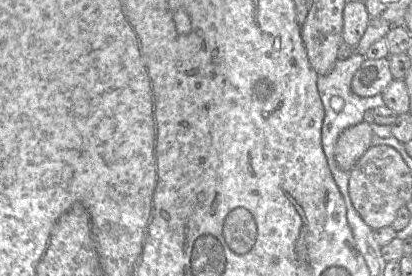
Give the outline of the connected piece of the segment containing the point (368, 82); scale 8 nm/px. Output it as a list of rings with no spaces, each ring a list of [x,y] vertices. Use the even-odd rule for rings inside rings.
[[[387,58],[365,59],[352,78],[351,89],[360,97],[372,97],[381,95],[392,80]]]

